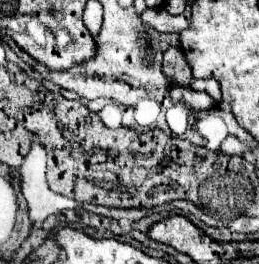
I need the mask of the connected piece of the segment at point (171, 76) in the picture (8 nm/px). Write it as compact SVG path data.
M177 47L167 49L167 53L163 57L163 75L173 85L181 85L181 87L189 87L189 83L195 79L183 51Z

